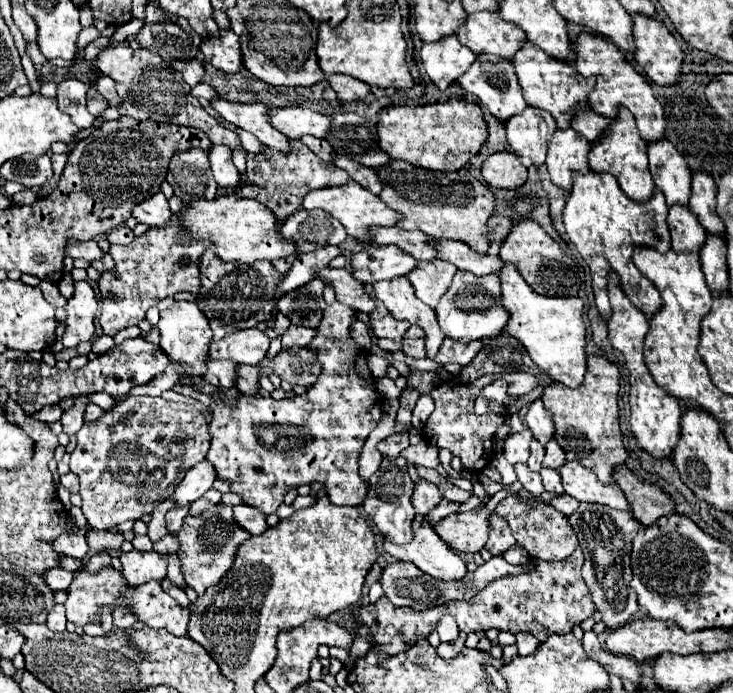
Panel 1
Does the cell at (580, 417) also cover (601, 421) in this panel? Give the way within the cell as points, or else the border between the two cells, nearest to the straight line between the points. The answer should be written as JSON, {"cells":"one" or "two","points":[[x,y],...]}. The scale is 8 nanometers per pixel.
{"cells":"one","points":[[590,426]]}

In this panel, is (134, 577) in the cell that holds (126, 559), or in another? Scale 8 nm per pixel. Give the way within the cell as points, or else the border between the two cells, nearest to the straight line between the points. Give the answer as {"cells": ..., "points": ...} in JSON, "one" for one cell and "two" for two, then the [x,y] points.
{"cells":"one","points":[[129,568]]}

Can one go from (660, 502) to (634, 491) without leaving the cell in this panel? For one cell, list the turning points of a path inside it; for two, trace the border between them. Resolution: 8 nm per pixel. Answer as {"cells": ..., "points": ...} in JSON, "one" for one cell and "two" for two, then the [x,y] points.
{"cells":"one","points":[[647,492]]}

